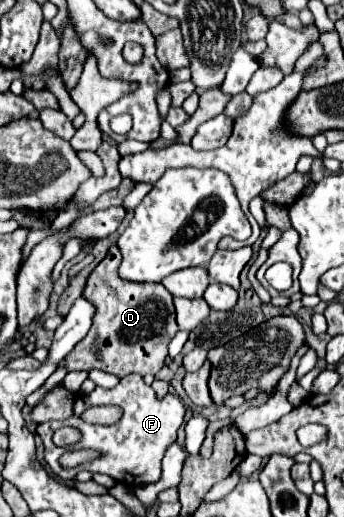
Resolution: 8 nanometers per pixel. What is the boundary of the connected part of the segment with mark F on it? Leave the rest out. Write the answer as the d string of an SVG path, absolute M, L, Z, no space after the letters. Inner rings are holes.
M129 374L111 390L95 388L89 396L79 394L75 398L75 416L61 420L61 422L43 422L43 426L37 426L37 434L41 436L41 440L45 444L45 462L49 464L53 474L61 480L73 480L79 470L89 470L93 474L97 474L97 472L107 474L121 484L127 484L127 474L139 484L149 484L149 482L157 482L161 477L163 454L165 454L167 446L173 440L177 440L177 428L183 422L183 414L185 414L185 406L177 396L167 394L167 396L163 396L163 400L159 400L155 396L155 390L151 386L147 386L139 374ZM101 404L119 406L123 410L121 420L113 426L93 426L79 418L79 414L83 410L87 410L91 406L101 406ZM61 426L73 426L81 432L81 440L75 444L75 450L77 448L93 448L93 450L103 452L103 456L93 462L87 462L83 466L77 466L73 470L63 470L57 460L65 452L65 448L59 448L51 442L53 432Z

